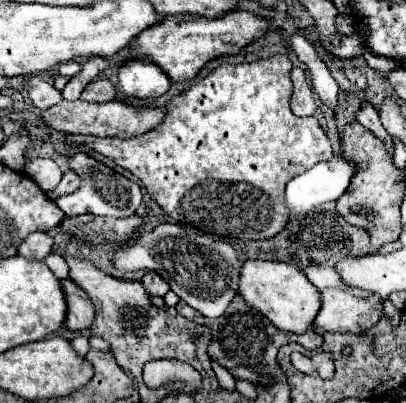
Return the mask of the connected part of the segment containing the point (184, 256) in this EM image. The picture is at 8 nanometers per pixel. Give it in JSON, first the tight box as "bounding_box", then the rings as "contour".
{"bounding_box":[112,223,240,317],"contour":[[[162,223],[154,231],[142,233],[140,243],[118,249],[112,261],[122,271],[156,271],[182,301],[200,311],[204,317],[220,317],[238,289],[240,259],[236,251],[218,237],[194,233],[186,225],[178,223]]]}

